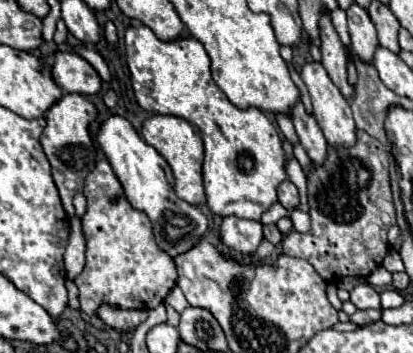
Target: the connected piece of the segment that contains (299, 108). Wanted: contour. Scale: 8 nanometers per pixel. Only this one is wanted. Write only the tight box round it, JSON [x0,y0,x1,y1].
[290,100,328,164]

